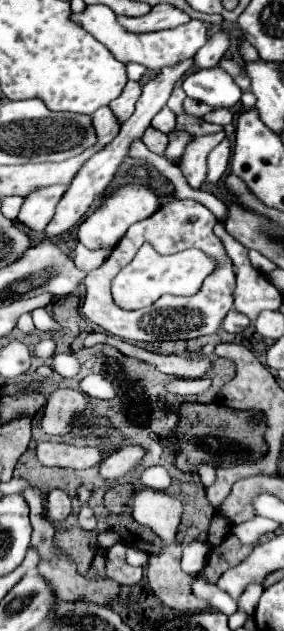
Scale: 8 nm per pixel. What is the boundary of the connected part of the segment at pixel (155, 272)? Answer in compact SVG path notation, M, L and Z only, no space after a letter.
M188 248L186 252L180 252L180 258L168 256L168 266L164 266L164 262L162 262L162 266L132 262L132 264L124 266L112 280L112 298L124 310L140 310L140 308L152 306L162 294L192 296L200 290L202 282L214 270L216 270L216 260L198 248Z

